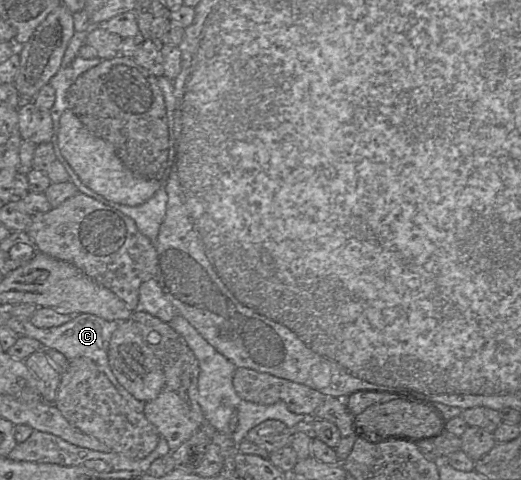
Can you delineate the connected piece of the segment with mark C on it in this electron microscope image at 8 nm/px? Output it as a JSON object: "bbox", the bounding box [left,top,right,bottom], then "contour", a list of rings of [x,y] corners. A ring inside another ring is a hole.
{"bbox":[16,313,145,413],"contour":[[[82,313],[71,321],[51,328],[38,328],[34,326],[30,318],[16,318],[25,329],[25,336],[36,339],[42,344],[42,349],[50,348],[62,353],[69,361],[75,358],[86,357],[95,362],[98,368],[107,376],[117,389],[118,393],[125,399],[127,404],[136,412],[143,413],[145,402],[134,398],[116,379],[108,363],[108,346],[113,332],[124,321],[107,321],[98,316]]]}

